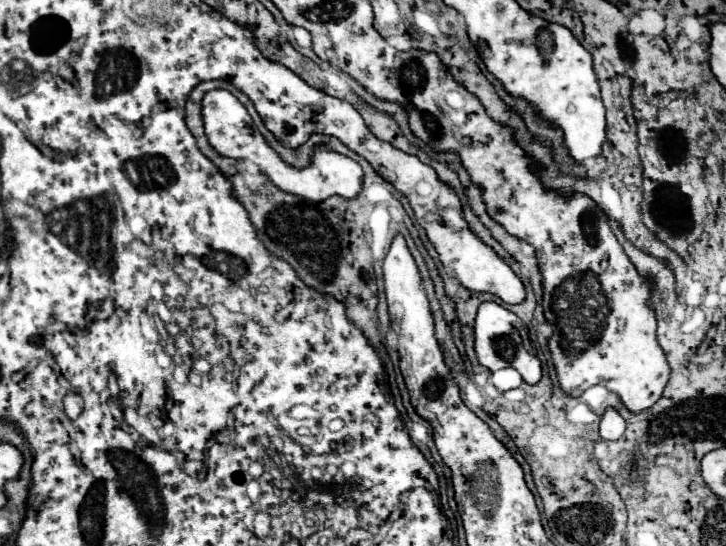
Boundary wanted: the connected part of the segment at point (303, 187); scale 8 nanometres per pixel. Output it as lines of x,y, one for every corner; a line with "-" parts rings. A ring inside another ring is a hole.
210,90
206,94
206,98
202,100
202,106
204,106
202,114
204,114
206,134
208,134
208,140
214,140
214,148
222,156
244,158
244,160
256,162
260,166
260,170
264,174
268,174
270,180
280,190
286,190
290,194
296,194
296,196
312,200
312,202
322,202
328,196
334,196
334,194
340,194
344,198
356,198
358,196
358,192
362,188
364,170
356,160
334,152
326,144
316,144
310,166
294,168
294,166
286,164
278,156
278,152
264,140
264,136
258,132
256,124
252,122
248,110
244,108
244,104
234,94
230,94
228,90

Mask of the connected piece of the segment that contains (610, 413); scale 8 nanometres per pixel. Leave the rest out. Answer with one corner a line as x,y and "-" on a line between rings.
608,408
600,420
600,436
604,440
618,440
624,434
624,430
626,430
624,418
614,408

